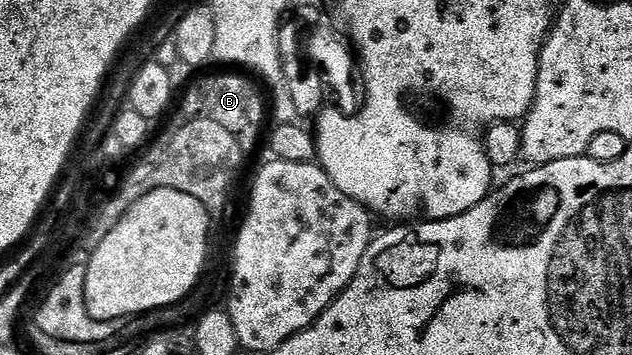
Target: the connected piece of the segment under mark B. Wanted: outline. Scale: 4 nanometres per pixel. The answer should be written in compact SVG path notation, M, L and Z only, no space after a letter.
M243 73L212 74L209 78L200 78L184 94L180 102L181 123L193 122L199 118L214 120L230 132L246 152L252 152L260 138L260 129L264 126L264 98L256 91L252 82L243 78Z

